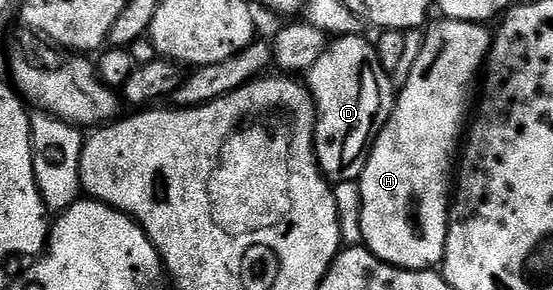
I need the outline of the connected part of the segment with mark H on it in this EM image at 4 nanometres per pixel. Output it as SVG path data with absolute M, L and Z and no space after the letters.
M441 19L432 29L423 33L424 45L416 61L407 69L404 89L399 89L396 105L386 126L376 133L372 153L358 181L362 190L362 234L364 244L380 260L395 268L432 270L444 259L448 233L449 196L454 188L454 165L466 128L464 115L469 115L468 95L472 83L477 83L488 59L493 33L482 24L467 24L457 20Z

